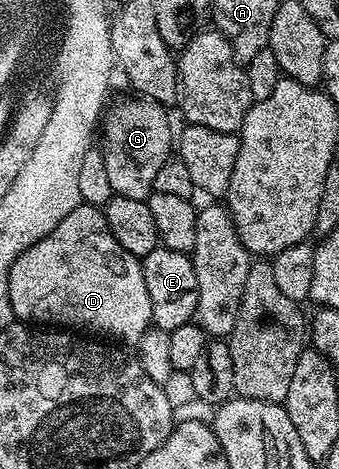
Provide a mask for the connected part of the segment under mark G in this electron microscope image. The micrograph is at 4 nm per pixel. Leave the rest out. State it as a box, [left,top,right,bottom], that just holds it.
[99,99,175,201]

